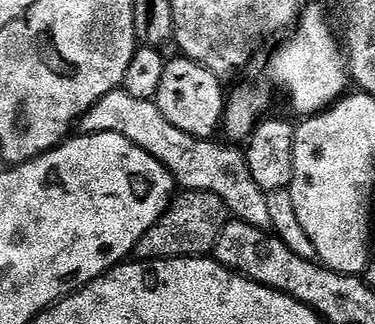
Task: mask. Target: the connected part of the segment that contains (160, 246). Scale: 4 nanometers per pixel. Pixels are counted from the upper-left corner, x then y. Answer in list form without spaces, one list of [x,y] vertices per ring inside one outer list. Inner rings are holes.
[[[181,192],[169,204],[161,221],[154,227],[150,227],[146,235],[142,235],[134,250],[135,260],[165,261],[179,257],[207,257],[215,250],[224,226],[229,220],[230,214],[226,203],[222,203],[218,195]]]

